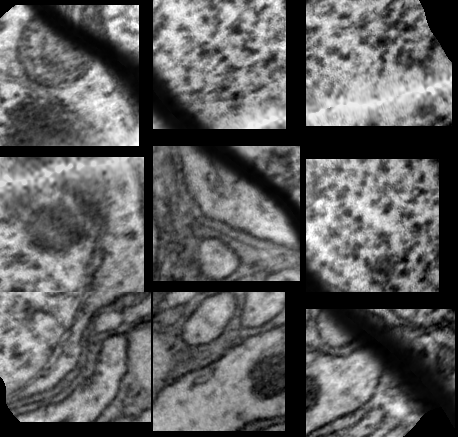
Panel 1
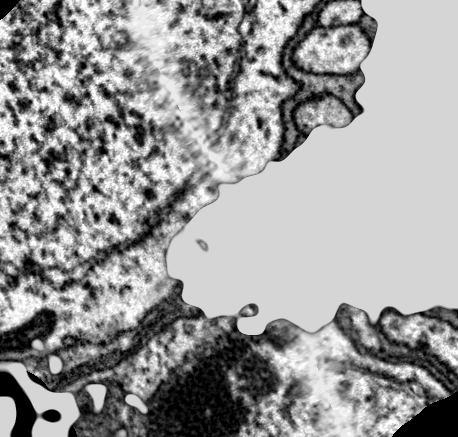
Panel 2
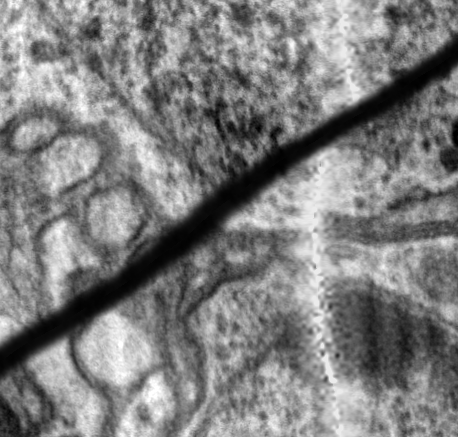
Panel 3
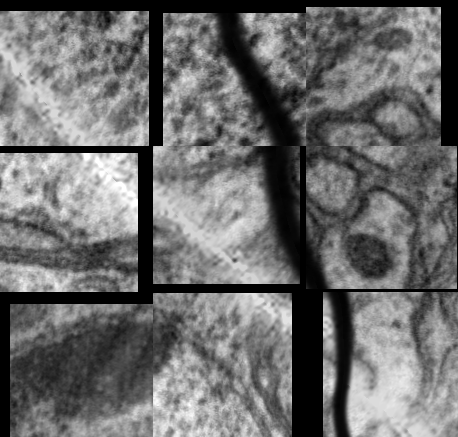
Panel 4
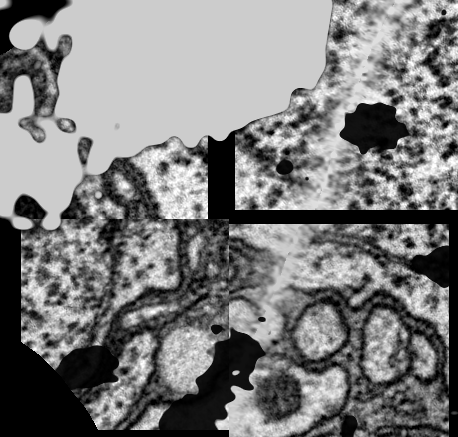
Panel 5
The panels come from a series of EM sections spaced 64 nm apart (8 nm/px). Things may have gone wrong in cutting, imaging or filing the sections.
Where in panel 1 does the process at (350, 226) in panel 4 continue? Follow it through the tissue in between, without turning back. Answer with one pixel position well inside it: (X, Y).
(189, 423)

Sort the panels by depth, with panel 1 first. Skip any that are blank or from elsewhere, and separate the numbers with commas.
1, 2, 5, 3, 4

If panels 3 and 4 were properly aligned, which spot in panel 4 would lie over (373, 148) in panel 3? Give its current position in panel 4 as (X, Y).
(71, 175)

